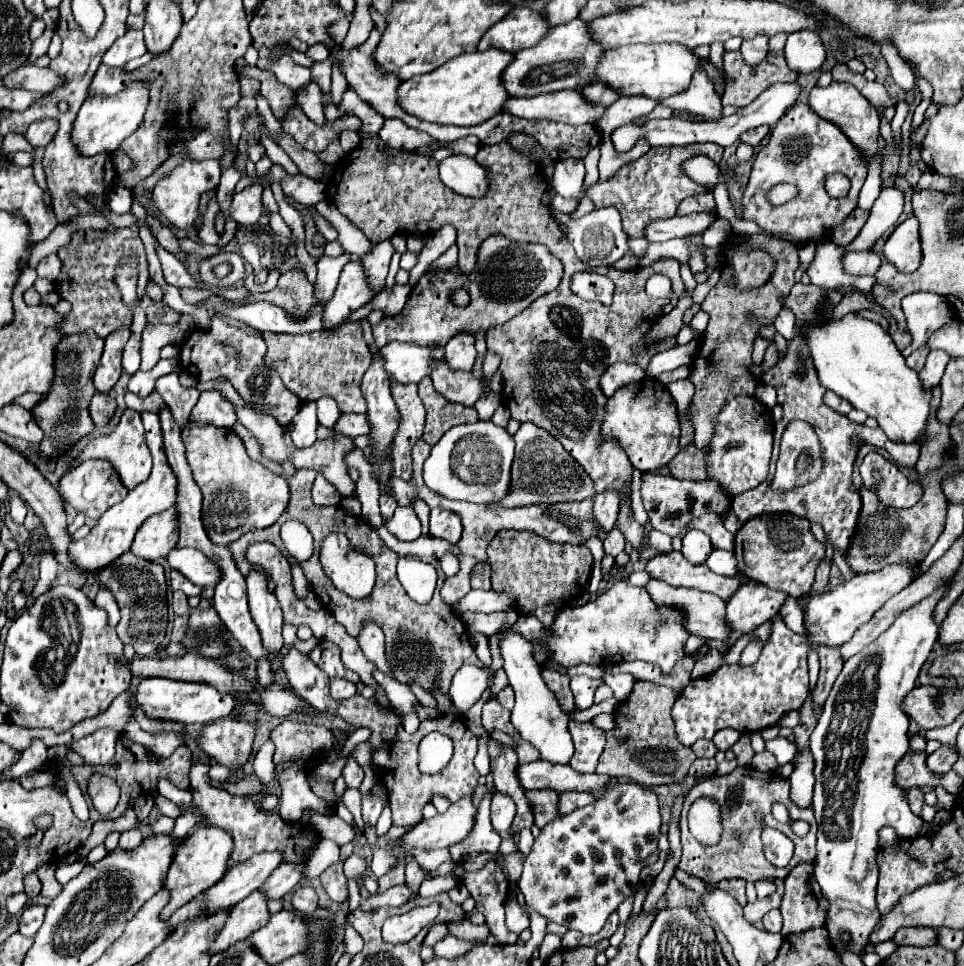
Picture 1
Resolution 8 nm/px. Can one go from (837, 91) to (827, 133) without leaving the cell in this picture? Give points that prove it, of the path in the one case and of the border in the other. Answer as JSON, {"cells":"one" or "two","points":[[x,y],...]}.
{"cells":"two","points":[[808,104],[818,116],[836,124],[846,134],[847,139],[851,140],[851,143],[861,148],[865,161],[868,164]]}

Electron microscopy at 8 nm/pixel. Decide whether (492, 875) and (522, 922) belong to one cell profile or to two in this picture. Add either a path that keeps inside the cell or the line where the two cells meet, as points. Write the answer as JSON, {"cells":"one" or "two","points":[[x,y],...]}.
{"cells":"two","points":[[510,896],[507,897],[506,901],[505,925],[510,932],[513,932],[514,934],[518,935]]}

